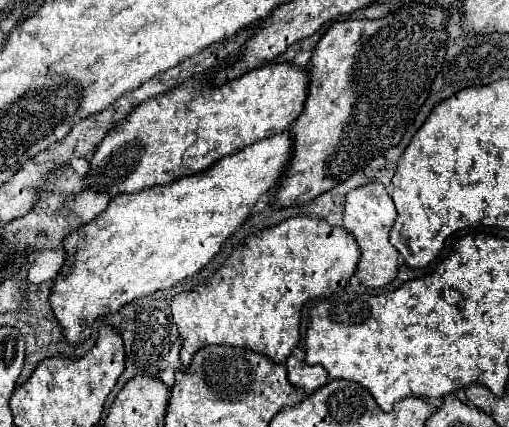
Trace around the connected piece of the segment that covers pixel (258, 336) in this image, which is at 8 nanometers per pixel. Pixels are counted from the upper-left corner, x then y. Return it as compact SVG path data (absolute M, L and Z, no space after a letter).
M307 215L291 217L275 227L261 231L247 239L245 247L237 247L223 267L193 291L183 291L173 297L171 313L183 337L181 361L187 367L193 355L207 345L231 345L261 351L275 363L285 361L299 343L299 319L301 307L309 299L327 297L333 291L341 291L353 277L359 261L359 247L355 237L345 227L331 227L325 219L313 219Z

